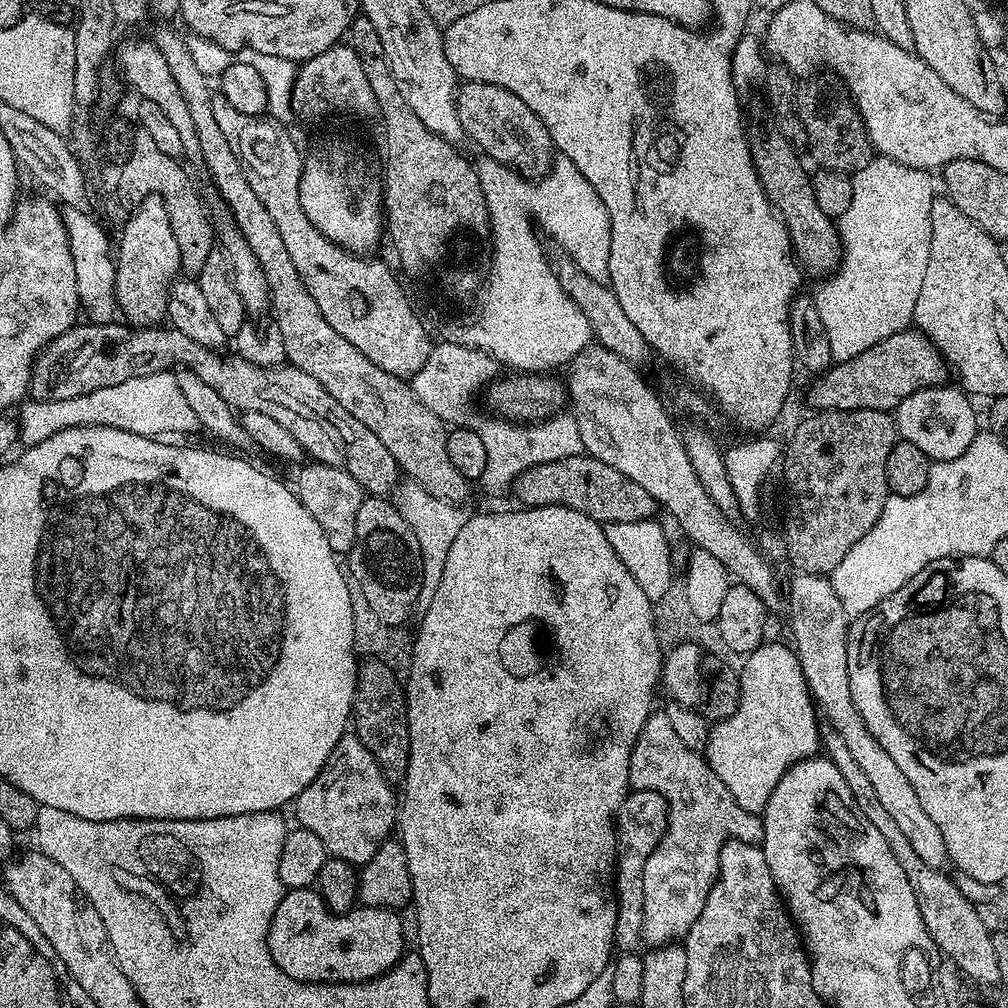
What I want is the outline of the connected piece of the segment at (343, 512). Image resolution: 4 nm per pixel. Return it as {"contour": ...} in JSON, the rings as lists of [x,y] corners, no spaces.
{"contour":[[[308,462],[296,476],[294,491],[300,497],[302,506],[310,510],[314,522],[322,526],[326,534],[326,542],[330,542],[330,550],[337,554],[347,554],[354,546],[354,526],[358,522],[358,506],[366,499],[366,493],[346,470],[338,470],[338,466],[326,466]]]}

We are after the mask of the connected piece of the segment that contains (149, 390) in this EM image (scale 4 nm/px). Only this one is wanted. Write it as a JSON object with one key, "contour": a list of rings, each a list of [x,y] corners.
{"contour":[[[159,372],[142,378],[130,378],[130,382],[118,382],[118,386],[102,386],[102,390],[94,390],[90,394],[78,394],[78,398],[62,398],[61,400],[29,399],[18,408],[19,443],[31,446],[46,442],[46,438],[54,438],[62,430],[81,428],[82,426],[114,426],[126,430],[130,434],[150,436],[153,438],[168,438],[171,432],[201,431],[200,423],[194,414],[194,409],[186,402],[182,390],[178,390],[178,382],[172,372]]]}

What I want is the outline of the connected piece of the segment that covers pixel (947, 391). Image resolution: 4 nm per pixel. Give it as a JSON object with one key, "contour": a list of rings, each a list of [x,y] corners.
{"contour":[[[937,386],[923,388],[910,398],[902,398],[902,402],[894,410],[896,430],[900,440],[910,442],[922,450],[928,459],[953,460],[958,458],[974,442],[978,425],[976,425],[976,412],[967,395],[959,387]]]}

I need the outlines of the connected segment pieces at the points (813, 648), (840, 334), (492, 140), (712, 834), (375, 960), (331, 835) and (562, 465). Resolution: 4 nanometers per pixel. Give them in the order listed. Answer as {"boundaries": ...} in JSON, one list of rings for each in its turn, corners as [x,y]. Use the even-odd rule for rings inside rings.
{"boundaries":[[[[797,575],[792,584],[792,593],[786,596],[786,613],[792,623],[792,640],[798,662],[802,666],[802,674],[806,678],[806,686],[819,713],[846,742],[854,762],[858,762],[858,770],[866,773],[870,786],[874,786],[874,794],[878,794],[878,802],[894,818],[898,830],[906,834],[910,846],[918,853],[918,858],[926,862],[926,866],[943,869],[949,863],[946,842],[942,838],[942,830],[934,826],[934,821],[926,810],[922,810],[922,802],[914,794],[914,786],[906,782],[906,774],[878,746],[874,734],[866,730],[866,722],[862,722],[862,714],[858,714],[858,706],[854,706],[854,697],[850,694],[850,670],[848,669],[848,636],[849,616],[842,610],[842,602],[838,594],[834,594],[831,579],[823,575]],[[828,719],[828,720],[826,720]],[[945,864],[945,865],[944,865]]],[[[881,155],[862,166],[862,170],[851,173],[854,199],[838,221],[844,255],[838,271],[829,275],[821,283],[825,284],[814,292],[818,315],[822,318],[822,326],[826,326],[826,338],[830,338],[833,361],[858,358],[862,350],[870,350],[870,346],[890,338],[890,334],[898,334],[913,323],[914,302],[918,302],[918,290],[922,290],[926,278],[926,262],[930,262],[932,176],[931,171],[902,166],[902,162]]],[[[473,80],[461,83],[456,89],[456,109],[462,122],[465,137],[473,140],[490,160],[505,164],[513,172],[519,172],[526,180],[538,181],[548,175],[552,168],[554,149],[552,139],[542,126],[538,114],[502,86]]],[[[656,710],[648,717],[647,722],[642,726],[640,736],[636,739],[636,745],[632,748],[632,753],[628,759],[628,783],[637,792],[650,792],[655,794],[666,805],[668,814],[668,823],[664,829],[664,837],[658,842],[658,846],[654,850],[654,854],[650,854],[650,858],[646,858],[646,870],[642,870],[642,940],[645,945],[652,948],[663,948],[666,944],[674,944],[683,941],[688,935],[688,931],[694,922],[698,922],[698,916],[702,914],[702,908],[706,906],[706,898],[710,894],[710,890],[716,884],[720,874],[720,848],[724,841],[731,838],[733,840],[741,840],[747,844],[756,844],[763,841],[764,838],[764,821],[757,813],[742,810],[742,806],[738,806],[738,802],[734,802],[734,798],[730,798],[730,790],[726,790],[726,786],[722,786],[722,782],[718,778],[718,774],[714,774],[714,770],[710,770],[708,761],[704,759],[700,752],[691,752],[684,743],[682,738],[678,738],[678,734],[674,734],[674,726],[670,722],[667,711]]],[[[315,887],[289,888],[278,902],[278,910],[274,910],[274,918],[270,922],[270,930],[268,931],[268,949],[276,965],[286,974],[290,974],[290,978],[294,978],[300,984],[360,984],[364,980],[373,980],[389,972],[405,955],[404,924],[400,921],[400,916],[401,913],[399,911],[391,908],[366,908],[363,906],[353,907],[351,912],[337,914],[330,911],[330,909],[324,905],[324,899],[320,896],[320,893],[316,891]]],[[[346,734],[334,746],[330,758],[324,764],[323,770],[302,790],[294,801],[296,808],[295,823],[301,828],[308,828],[326,846],[329,857],[344,860],[353,866],[363,866],[374,858],[374,854],[385,840],[393,835],[398,824],[398,796],[393,785],[384,777],[384,771],[374,762],[374,754],[362,746],[362,742],[354,734]]],[[[587,454],[536,465],[516,480],[515,490],[519,503],[525,508],[566,506],[599,520],[603,525],[651,520],[658,512],[656,500],[642,486]]]]}

